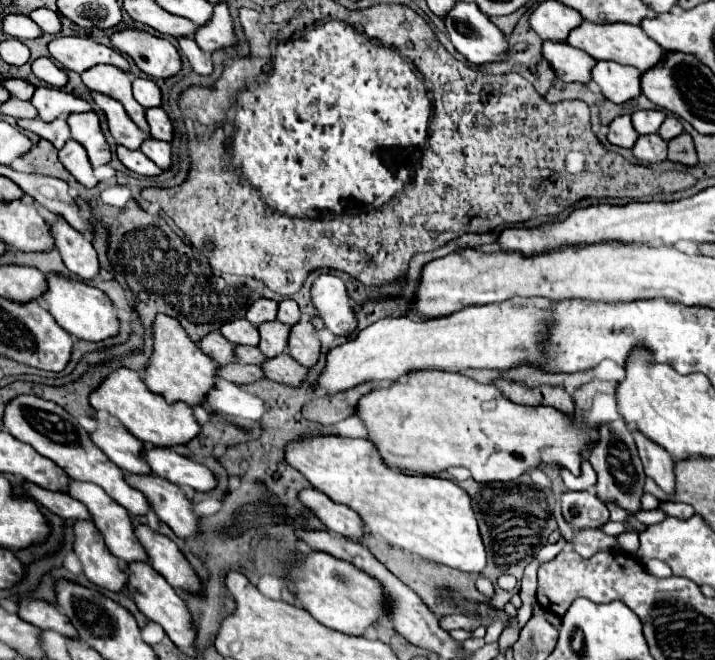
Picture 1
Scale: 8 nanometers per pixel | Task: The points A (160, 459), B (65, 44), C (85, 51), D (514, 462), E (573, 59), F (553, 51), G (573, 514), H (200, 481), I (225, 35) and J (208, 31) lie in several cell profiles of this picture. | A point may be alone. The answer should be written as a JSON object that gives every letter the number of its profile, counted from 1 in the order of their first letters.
{"A":1,"B":2,"C":2,"D":3,"E":4,"F":4,"G":5,"H":1,"I":6,"J":6}

